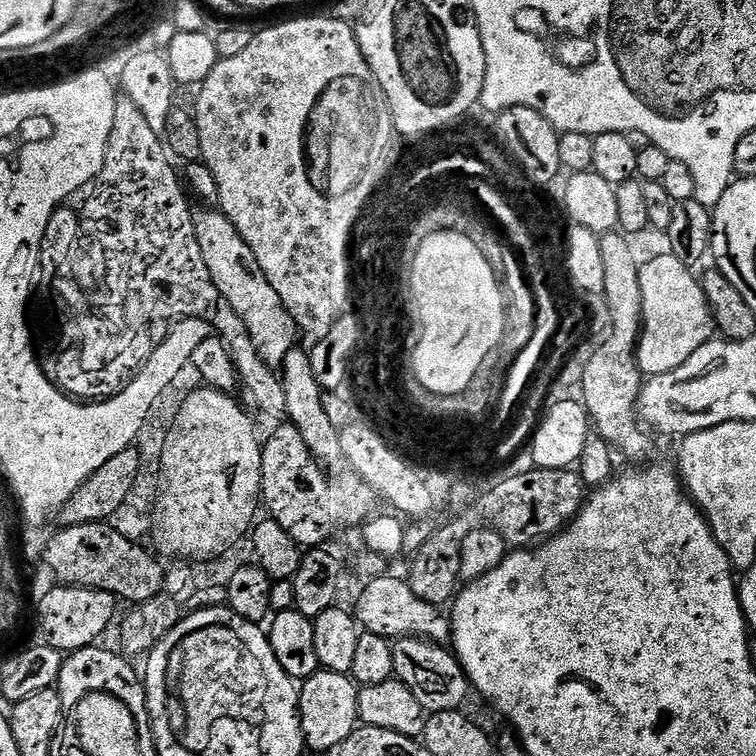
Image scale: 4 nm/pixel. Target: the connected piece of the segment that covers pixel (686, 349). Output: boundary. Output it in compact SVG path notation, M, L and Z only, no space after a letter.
M665 254L640 265L642 327L637 345L637 360L645 377L670 374L714 336L712 307L697 273L676 256Z

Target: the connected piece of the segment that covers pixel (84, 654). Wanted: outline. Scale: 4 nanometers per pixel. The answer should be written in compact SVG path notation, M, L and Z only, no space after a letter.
M93 646L83 648L77 652L70 652L64 656L62 670L58 674L54 685L56 693L60 695L60 701L65 713L75 713L78 702L86 698L92 692L108 692L111 696L119 696L134 714L136 727L141 730L151 729L152 713L148 710L148 689L144 687L141 673L128 660L123 660L116 652L108 648Z

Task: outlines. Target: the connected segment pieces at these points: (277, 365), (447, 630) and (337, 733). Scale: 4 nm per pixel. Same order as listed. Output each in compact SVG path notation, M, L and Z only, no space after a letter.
M212 206L193 215L194 234L198 238L198 246L202 250L202 258L206 258L206 270L210 270L210 278L214 286L230 302L230 306L242 318L252 336L254 346L267 368L273 370L283 369L284 359L297 347L298 321L291 316L288 307L278 298L274 286L266 282L266 274L262 274L262 266L258 266L258 258L254 258L254 250L246 246L242 234L226 218L224 213Z
M392 575L373 577L366 582L367 586L358 598L358 608L354 610L361 627L389 638L419 635L435 643L447 643L451 639L451 619L439 607L416 596L403 577Z
M321 670L303 681L300 688L300 725L305 745L311 751L313 748L320 754L327 754L334 746L346 742L346 738L350 738L350 734L361 723L359 697L356 681L343 672Z

